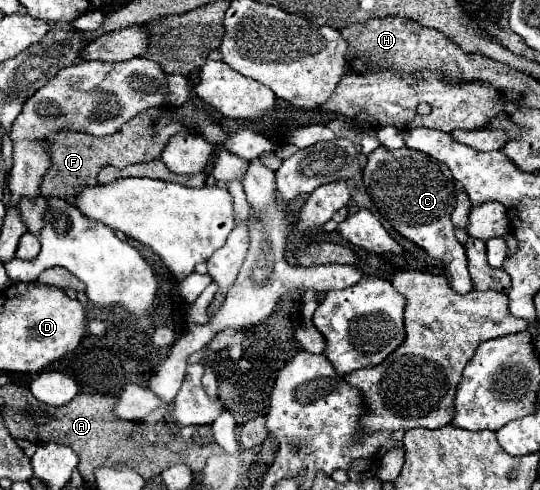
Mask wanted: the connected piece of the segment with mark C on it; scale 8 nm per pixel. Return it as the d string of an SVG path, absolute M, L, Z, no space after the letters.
M378 146L374 152L368 154L362 178L368 196L376 204L378 212L390 222L390 226L406 240L422 248L428 256L440 260L446 268L446 278L456 292L468 292L472 280L468 274L466 252L454 236L454 228L450 222L450 214L456 206L456 182L454 178L450 178L450 170L446 170L442 162L434 162L432 156L414 152L410 148L390 150Z

